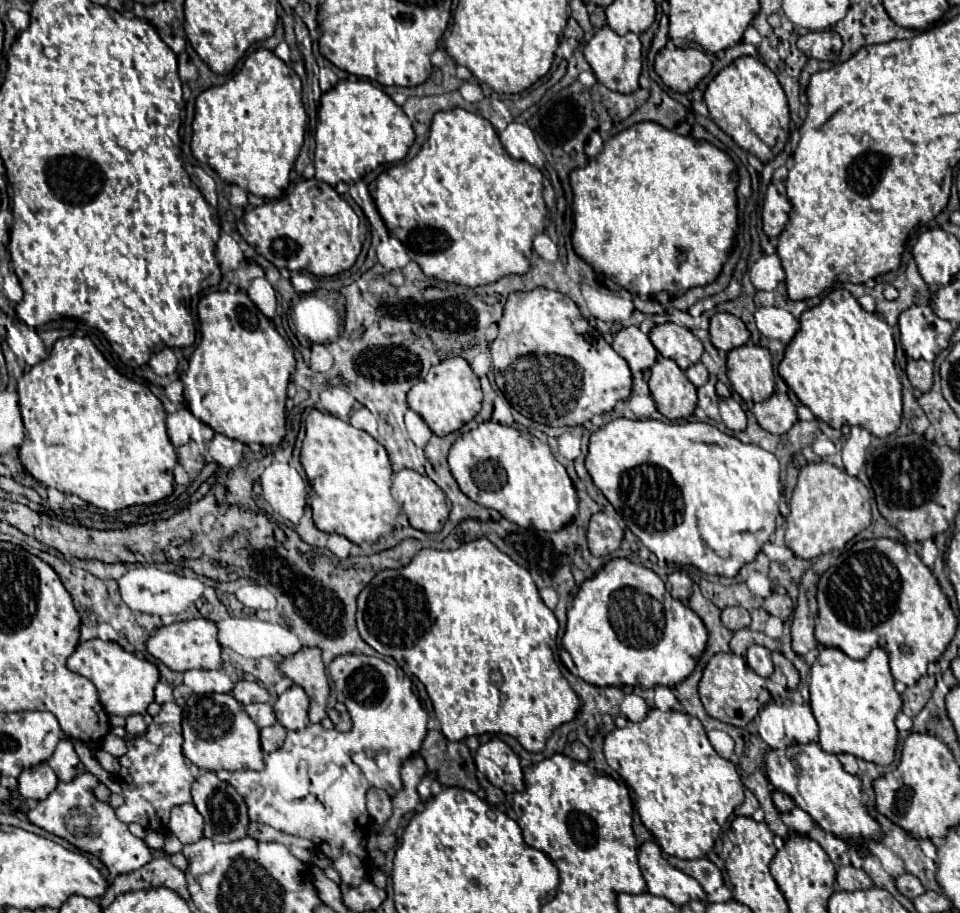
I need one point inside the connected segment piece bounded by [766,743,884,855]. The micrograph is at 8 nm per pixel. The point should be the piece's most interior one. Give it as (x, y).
(815, 780)

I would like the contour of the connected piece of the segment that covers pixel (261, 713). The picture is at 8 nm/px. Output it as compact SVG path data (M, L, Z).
M252 703L252 705L246 705L244 711L250 715L250 719L262 729L262 727L270 727L272 723L276 723L276 717L274 717L274 709L272 705L268 703Z

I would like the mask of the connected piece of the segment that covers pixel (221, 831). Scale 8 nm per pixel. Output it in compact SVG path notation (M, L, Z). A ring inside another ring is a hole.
M206 771L192 783L192 803L198 809L198 813L204 817L204 837L216 843L230 843L246 837L248 823L250 823L248 807L244 799L236 793L236 789L230 783L220 781L216 773Z

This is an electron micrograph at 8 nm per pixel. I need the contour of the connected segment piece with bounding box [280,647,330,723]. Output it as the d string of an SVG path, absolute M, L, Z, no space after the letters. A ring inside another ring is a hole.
M304 647L280 663L280 669L310 697L310 723L320 723L326 717L326 701L330 695L328 677L324 671L318 647Z

